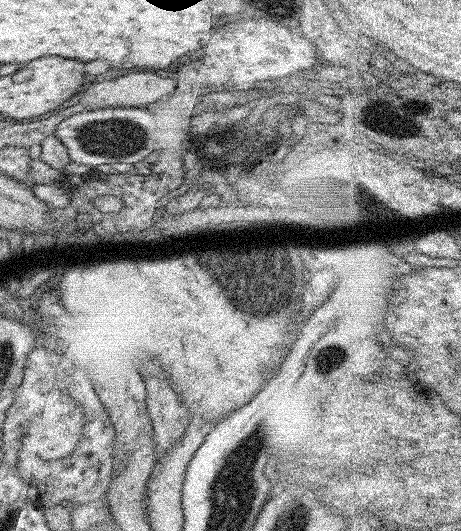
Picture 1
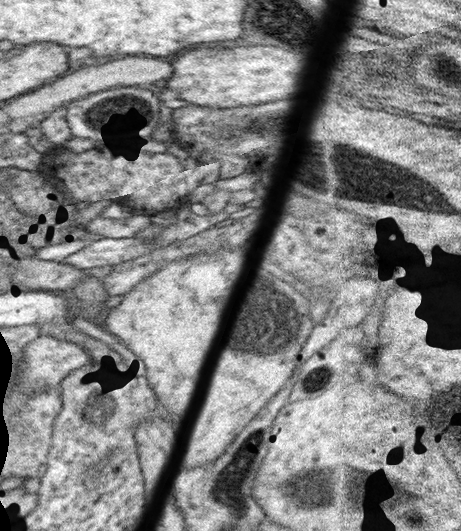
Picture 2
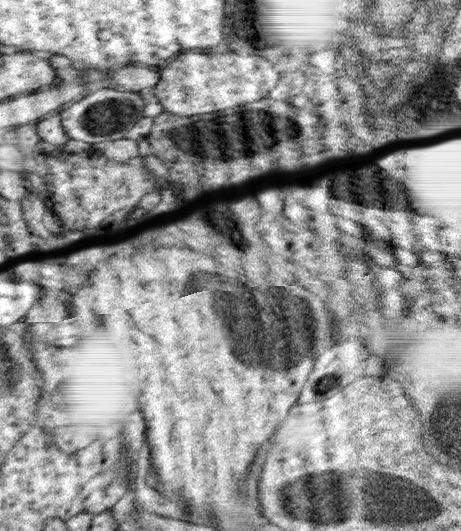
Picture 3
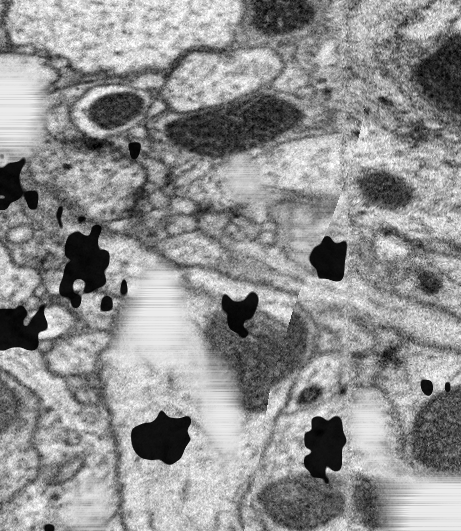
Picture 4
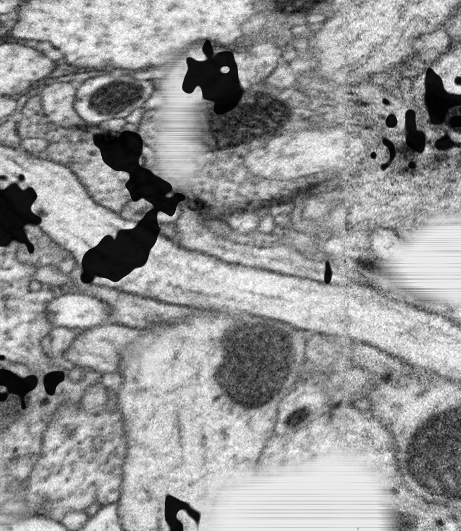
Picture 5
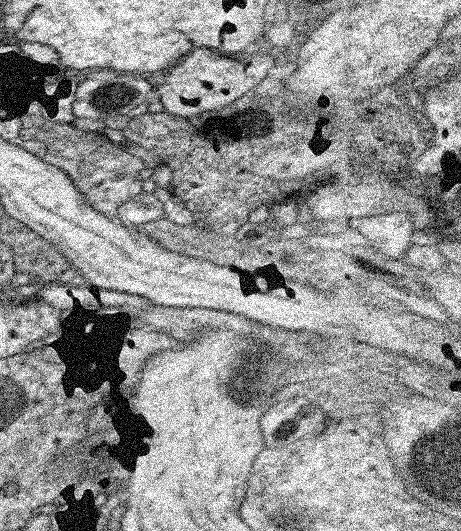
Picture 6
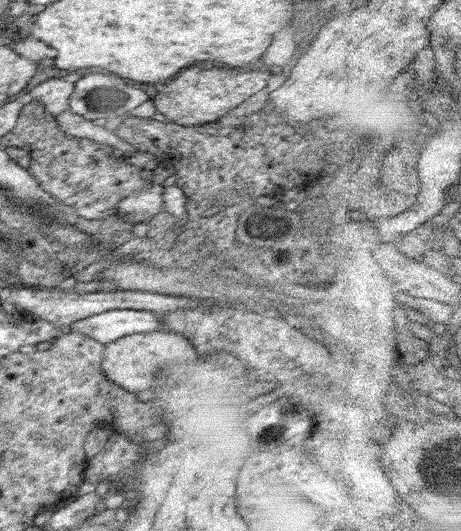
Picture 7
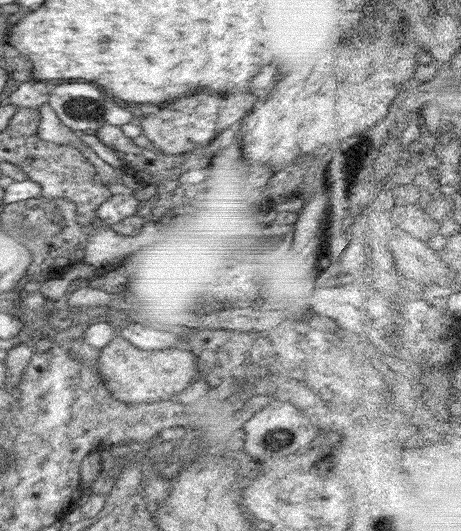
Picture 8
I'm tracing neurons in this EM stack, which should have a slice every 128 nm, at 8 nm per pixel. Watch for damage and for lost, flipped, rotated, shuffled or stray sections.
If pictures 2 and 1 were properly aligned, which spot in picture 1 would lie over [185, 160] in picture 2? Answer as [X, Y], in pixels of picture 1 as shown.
[180, 160]

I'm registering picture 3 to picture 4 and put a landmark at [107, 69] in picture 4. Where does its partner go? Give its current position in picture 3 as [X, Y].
[97, 73]

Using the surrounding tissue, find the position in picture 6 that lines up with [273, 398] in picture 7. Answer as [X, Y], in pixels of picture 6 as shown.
[276, 405]

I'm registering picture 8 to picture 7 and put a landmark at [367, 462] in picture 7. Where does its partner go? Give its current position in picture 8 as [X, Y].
[389, 457]

